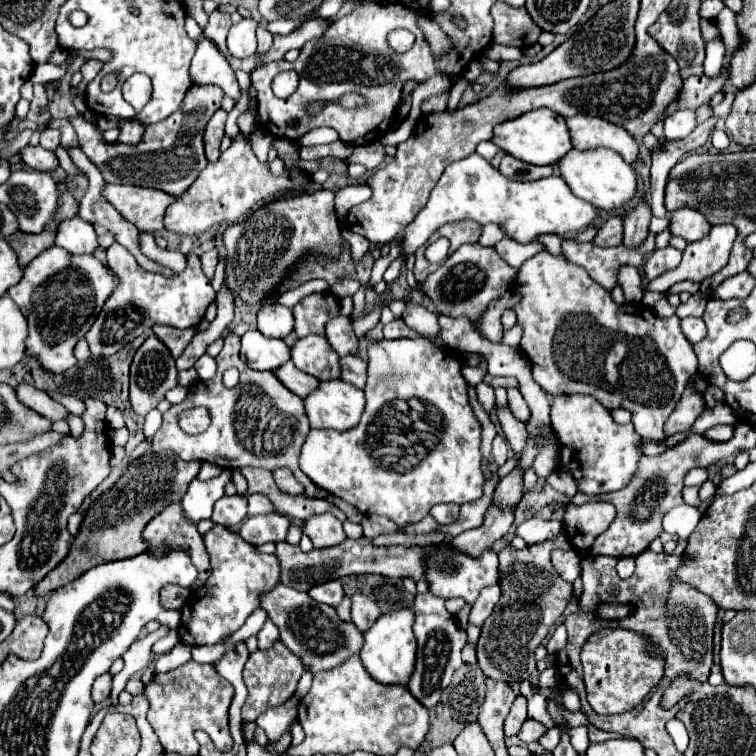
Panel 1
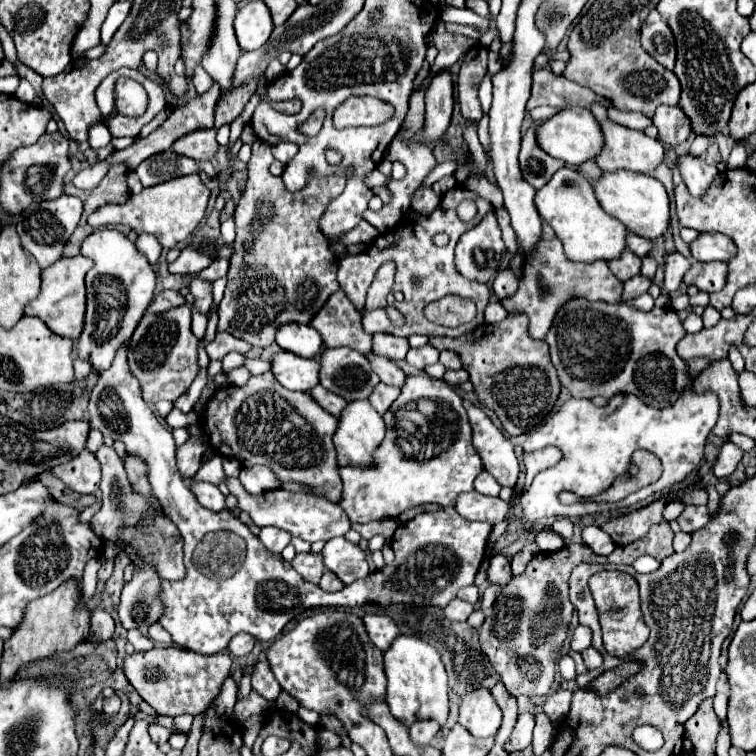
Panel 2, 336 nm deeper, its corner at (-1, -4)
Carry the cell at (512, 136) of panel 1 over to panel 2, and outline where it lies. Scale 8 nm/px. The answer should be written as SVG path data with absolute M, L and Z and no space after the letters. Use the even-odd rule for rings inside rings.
M570 107L570 109L558 111L550 119L546 119L542 125L538 125L536 139L538 139L540 149L544 149L550 157L564 161L570 167L578 167L584 161L594 159L604 145L598 121L592 117L592 111L584 107Z

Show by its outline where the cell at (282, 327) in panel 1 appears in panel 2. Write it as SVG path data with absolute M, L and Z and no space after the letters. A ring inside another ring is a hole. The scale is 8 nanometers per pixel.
M288 323L288 325L280 325L280 329L276 331L276 343L284 351L290 351L290 353L296 353L300 357L308 357L310 359L320 351L322 337L310 325Z

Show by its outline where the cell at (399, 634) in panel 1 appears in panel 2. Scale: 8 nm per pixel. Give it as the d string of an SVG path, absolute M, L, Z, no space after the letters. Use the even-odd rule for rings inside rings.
M414 635L396 637L388 651L384 651L384 673L388 677L386 703L398 721L412 725L416 719L432 717L444 727L448 717L448 679L440 655L432 645Z

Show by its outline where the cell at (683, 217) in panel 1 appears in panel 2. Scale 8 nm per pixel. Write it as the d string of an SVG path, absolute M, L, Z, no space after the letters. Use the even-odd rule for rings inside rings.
M700 233L692 243L690 243L690 253L694 261L728 261L734 253L736 247L732 239L728 239L722 233Z

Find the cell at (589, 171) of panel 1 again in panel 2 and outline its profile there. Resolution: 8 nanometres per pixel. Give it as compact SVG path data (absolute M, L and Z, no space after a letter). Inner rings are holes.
M620 169L620 173L602 173L602 177L592 187L602 209L616 217L628 231L646 239L656 239L666 231L670 221L670 201L664 185L658 179Z

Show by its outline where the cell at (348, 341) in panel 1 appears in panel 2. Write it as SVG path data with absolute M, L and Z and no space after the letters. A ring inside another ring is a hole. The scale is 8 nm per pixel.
M368 353L366 357L368 357L370 365L372 365L372 371L380 377L382 383L394 385L394 387L400 387L404 383L406 373L400 367L396 367L396 363L392 363L390 359L384 359L384 357L376 355L376 353Z

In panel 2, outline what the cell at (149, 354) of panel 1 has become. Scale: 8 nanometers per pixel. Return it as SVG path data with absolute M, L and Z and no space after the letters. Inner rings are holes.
M190 307L170 309L160 315L144 313L138 323L130 347L128 347L128 365L132 375L140 381L142 397L146 403L156 403L160 399L176 401L176 397L184 395L198 375L198 355L196 355L198 339L190 331Z

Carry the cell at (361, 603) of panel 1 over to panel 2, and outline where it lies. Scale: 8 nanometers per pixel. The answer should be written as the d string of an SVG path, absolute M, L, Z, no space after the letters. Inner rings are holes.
M364 615L362 617L364 627L368 631L370 641L380 649L386 651L390 647L390 643L398 637L398 627L396 623L388 617L388 615Z

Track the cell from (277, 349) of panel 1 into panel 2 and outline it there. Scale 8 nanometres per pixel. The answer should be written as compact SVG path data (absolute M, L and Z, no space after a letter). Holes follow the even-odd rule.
M278 351L270 359L272 373L290 391L310 391L318 385L318 361L296 357L288 351Z

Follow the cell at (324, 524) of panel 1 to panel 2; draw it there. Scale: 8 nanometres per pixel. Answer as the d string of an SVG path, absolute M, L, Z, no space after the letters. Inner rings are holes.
M344 537L330 539L324 545L322 555L324 555L324 565L332 573L336 573L336 577L344 585L354 583L356 579L364 579L370 573L364 551L358 545L354 545L348 539L344 539Z

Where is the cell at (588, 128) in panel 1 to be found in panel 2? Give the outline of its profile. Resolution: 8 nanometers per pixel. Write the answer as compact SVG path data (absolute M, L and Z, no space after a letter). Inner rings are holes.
M594 105L590 111L594 113L596 121L600 123L602 133L604 133L604 149L596 157L596 163L602 171L630 169L630 171L638 171L638 173L650 173L652 169L656 169L662 163L664 149L662 149L662 143L658 139L648 137L644 131L634 131L634 129L628 129L624 125L610 121L608 115L606 115L606 109L600 107L600 105Z

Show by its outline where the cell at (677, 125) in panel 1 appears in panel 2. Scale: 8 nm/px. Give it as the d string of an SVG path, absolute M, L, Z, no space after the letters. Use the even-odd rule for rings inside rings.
M684 153L676 157L676 165L692 195L702 195L718 173L714 167L706 165L702 155L692 155L692 153Z

